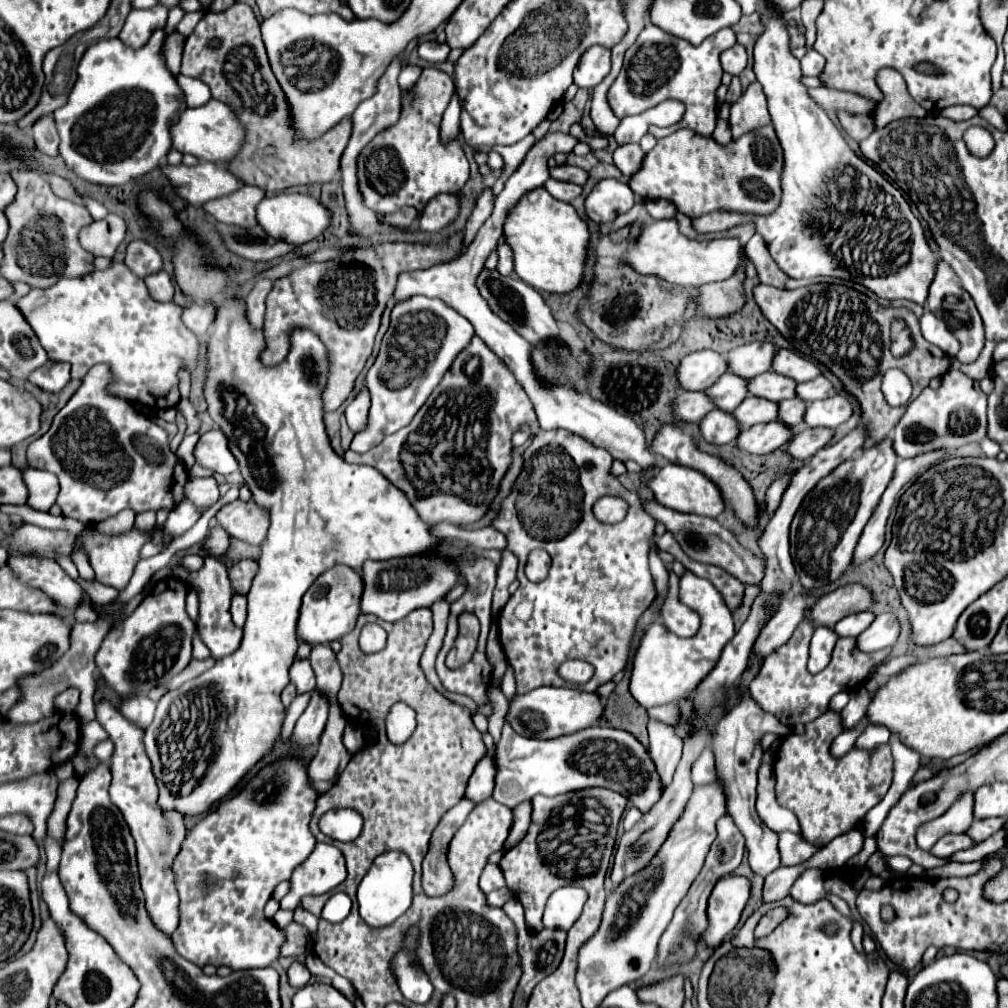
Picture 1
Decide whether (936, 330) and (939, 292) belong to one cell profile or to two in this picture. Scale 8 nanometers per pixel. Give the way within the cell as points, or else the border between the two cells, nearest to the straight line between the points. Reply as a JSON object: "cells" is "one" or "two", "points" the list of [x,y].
{"cells":"two","points":[[926,307],[934,315],[937,315],[938,319],[942,319],[946,323],[947,330],[950,330],[951,334],[957,339],[959,351],[955,358]]}

